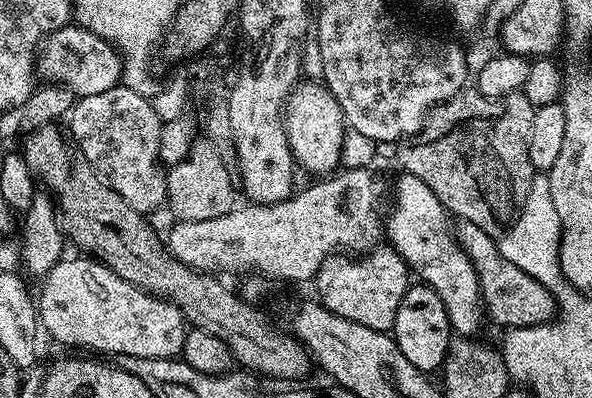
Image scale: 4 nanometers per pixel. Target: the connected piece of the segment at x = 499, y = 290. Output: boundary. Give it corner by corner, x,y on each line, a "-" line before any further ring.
458,220
455,225
455,236
467,259
471,259
471,267
475,267
475,275
479,279
481,304
485,307
488,320
493,320
497,325
505,325
506,330
548,325
554,320
557,298
553,296
553,292
531,275
527,275
527,271
519,271
519,267
511,263
511,259
503,259
494,234
483,231
483,227
475,227
475,223

